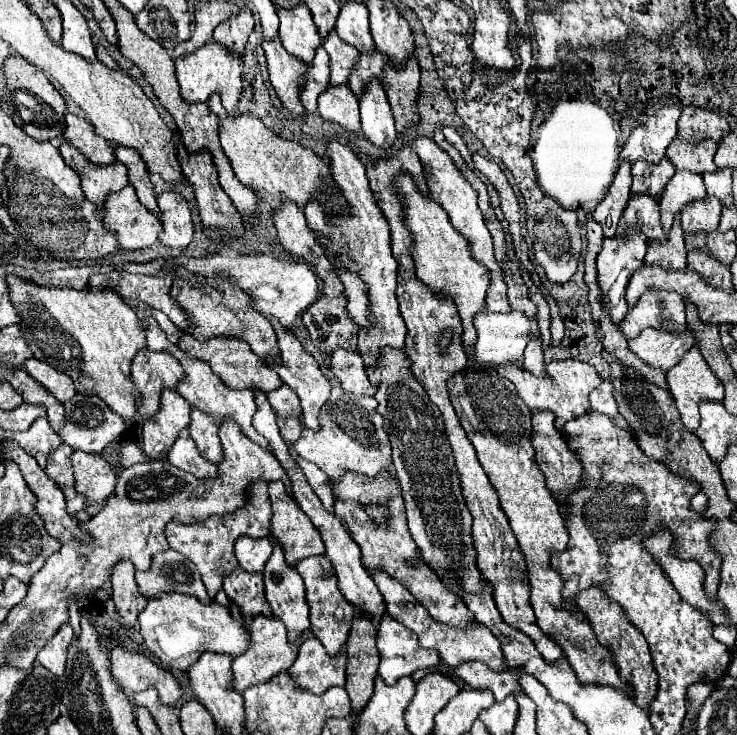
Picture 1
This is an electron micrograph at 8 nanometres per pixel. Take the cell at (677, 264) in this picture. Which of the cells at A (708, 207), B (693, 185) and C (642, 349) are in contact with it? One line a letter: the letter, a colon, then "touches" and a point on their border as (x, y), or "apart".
A: touches (680, 224)
B: touches (672, 224)
C: apart

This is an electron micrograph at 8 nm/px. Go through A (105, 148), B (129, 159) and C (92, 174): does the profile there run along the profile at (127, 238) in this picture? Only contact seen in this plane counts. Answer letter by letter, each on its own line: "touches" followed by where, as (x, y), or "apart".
A: apart
B: touches (141, 202)
C: touches (115, 192)

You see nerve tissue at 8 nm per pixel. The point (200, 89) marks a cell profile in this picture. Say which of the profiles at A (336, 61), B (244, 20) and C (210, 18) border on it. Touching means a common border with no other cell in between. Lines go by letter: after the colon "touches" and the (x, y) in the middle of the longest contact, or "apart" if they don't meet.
A: apart
B: touches (225, 50)
C: touches (194, 51)

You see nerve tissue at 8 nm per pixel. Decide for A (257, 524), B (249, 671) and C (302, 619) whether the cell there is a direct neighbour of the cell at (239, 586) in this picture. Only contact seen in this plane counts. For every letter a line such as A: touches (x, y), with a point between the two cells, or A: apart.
A: touches (227, 576)
B: touches (260, 615)
C: touches (265, 594)

